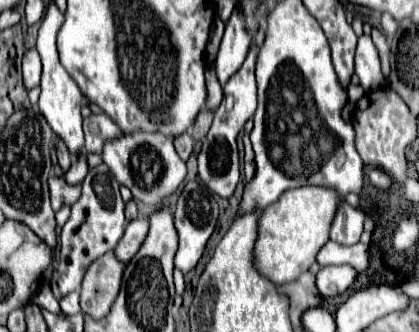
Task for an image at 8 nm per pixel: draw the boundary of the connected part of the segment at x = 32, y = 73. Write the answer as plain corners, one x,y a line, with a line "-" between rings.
35,48
27,49
22,59
22,79
27,90
40,84
42,65

